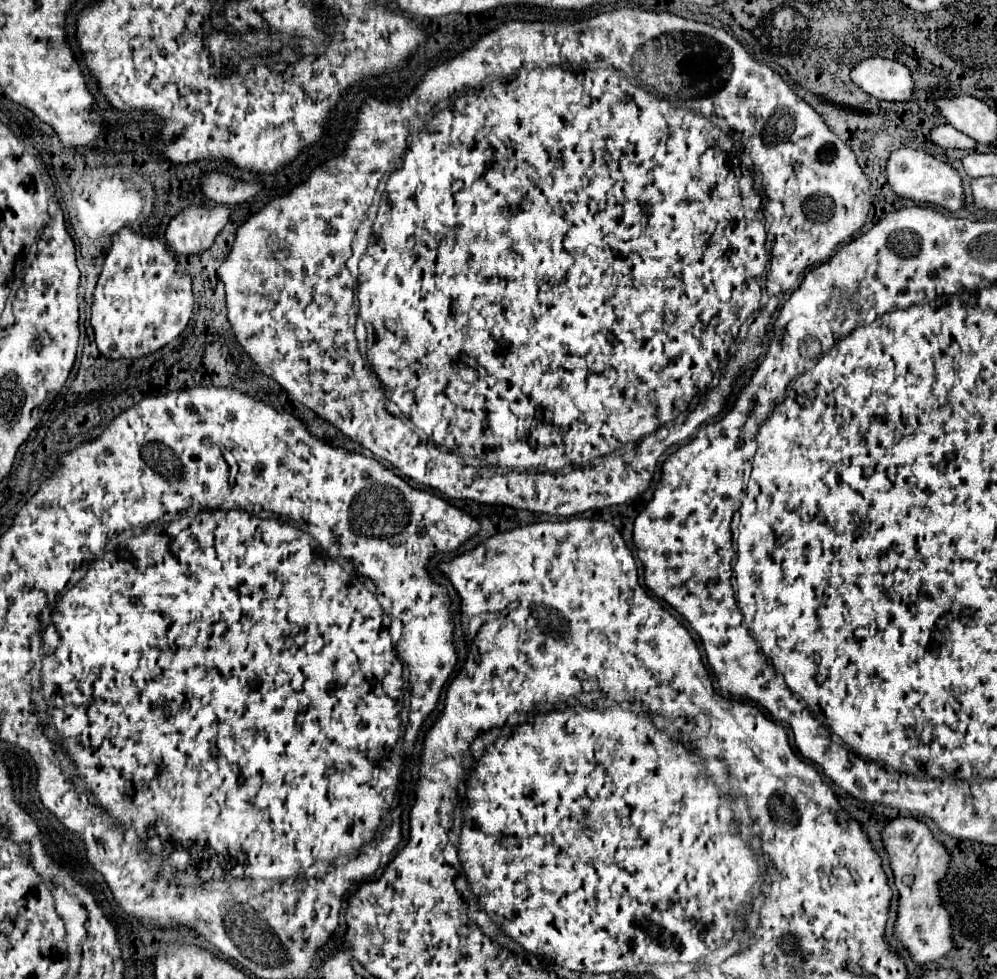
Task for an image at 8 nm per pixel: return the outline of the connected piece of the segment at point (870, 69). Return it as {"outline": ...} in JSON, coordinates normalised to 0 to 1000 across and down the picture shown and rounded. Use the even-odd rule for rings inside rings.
{"outline":[[[882,57],[860,65],[854,78],[864,92],[868,92],[880,102],[890,104],[910,104],[914,102],[918,90],[914,72],[908,65]]]}

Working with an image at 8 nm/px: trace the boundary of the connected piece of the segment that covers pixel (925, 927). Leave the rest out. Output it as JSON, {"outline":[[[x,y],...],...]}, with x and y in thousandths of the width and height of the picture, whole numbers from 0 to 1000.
{"outline":[[[920,836],[894,838],[886,848],[886,862],[892,870],[902,909],[902,934],[898,942],[900,958],[912,968],[916,983],[938,983],[956,968],[954,936],[942,915],[942,903],[948,899],[954,872],[936,854],[936,850]]]}

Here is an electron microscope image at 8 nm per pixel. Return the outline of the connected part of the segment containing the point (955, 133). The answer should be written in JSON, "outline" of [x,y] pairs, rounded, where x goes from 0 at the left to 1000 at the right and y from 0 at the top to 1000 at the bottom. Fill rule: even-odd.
{"outline":[[[946,127],[934,133],[934,143],[944,149],[944,151],[964,151],[964,153],[978,153],[980,145],[976,141],[972,141],[970,137],[962,135],[960,131],[956,131],[954,127]]]}

